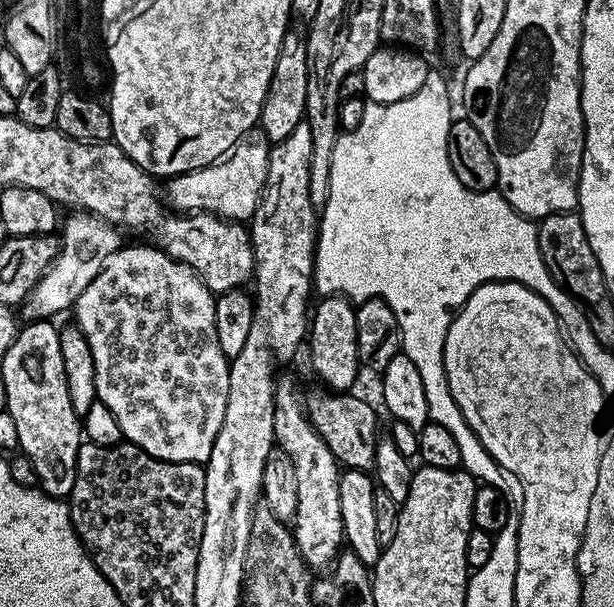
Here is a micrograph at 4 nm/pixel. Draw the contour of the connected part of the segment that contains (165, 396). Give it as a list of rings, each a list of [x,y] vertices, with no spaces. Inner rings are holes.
[[[121,245],[119,250],[106,260],[102,272],[90,280],[86,292],[78,296],[74,307],[75,325],[83,330],[86,340],[90,344],[90,352],[94,356],[94,380],[96,381],[96,396],[110,412],[114,412],[114,420],[118,420],[121,435],[138,448],[145,450],[150,456],[161,458],[167,462],[195,462],[207,463],[210,452],[214,448],[214,440],[218,436],[218,428],[222,428],[222,420],[226,416],[226,400],[230,392],[230,360],[218,348],[218,332],[214,328],[214,304],[216,299],[211,290],[204,285],[204,279],[184,262],[174,260],[168,254],[159,253],[155,246]]]

